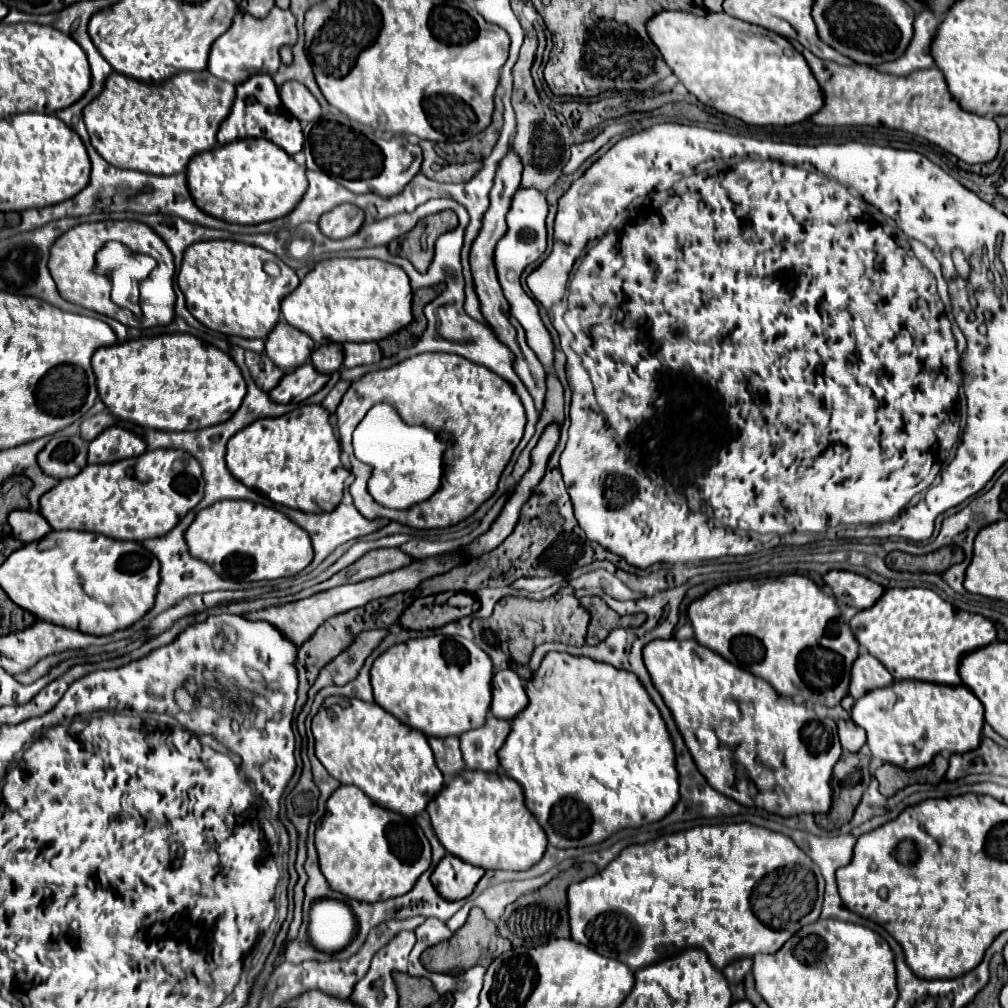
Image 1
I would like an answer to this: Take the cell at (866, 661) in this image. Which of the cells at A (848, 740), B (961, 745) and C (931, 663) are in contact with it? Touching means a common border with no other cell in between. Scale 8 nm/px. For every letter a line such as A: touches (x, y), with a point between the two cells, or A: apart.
A: apart
B: touches (874, 689)
C: touches (879, 661)

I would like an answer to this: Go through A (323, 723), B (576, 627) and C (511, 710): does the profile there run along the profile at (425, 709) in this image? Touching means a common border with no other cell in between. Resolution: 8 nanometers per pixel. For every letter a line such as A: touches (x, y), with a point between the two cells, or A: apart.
A: touches (399, 720)
B: touches (484, 652)
C: touches (491, 692)

